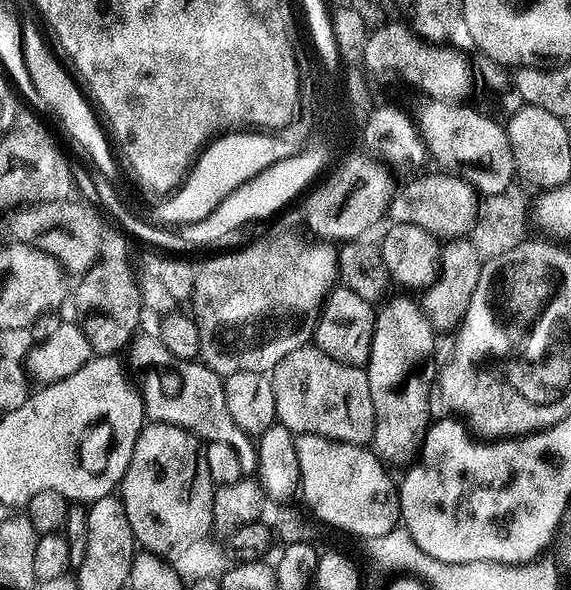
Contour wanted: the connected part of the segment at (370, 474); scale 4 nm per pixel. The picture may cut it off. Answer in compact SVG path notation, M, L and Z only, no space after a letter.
M296 436L299 491L304 492L308 508L324 524L361 536L364 542L376 540L380 535L397 527L400 520L400 502L394 480L388 477L389 469L371 447L359 444L342 444L321 436Z

